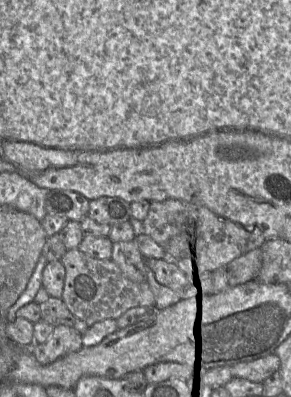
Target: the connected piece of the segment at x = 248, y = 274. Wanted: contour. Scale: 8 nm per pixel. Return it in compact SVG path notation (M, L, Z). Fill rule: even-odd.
M260 248L236 258L212 274L212 293L220 293L256 279L261 265L262 252Z

